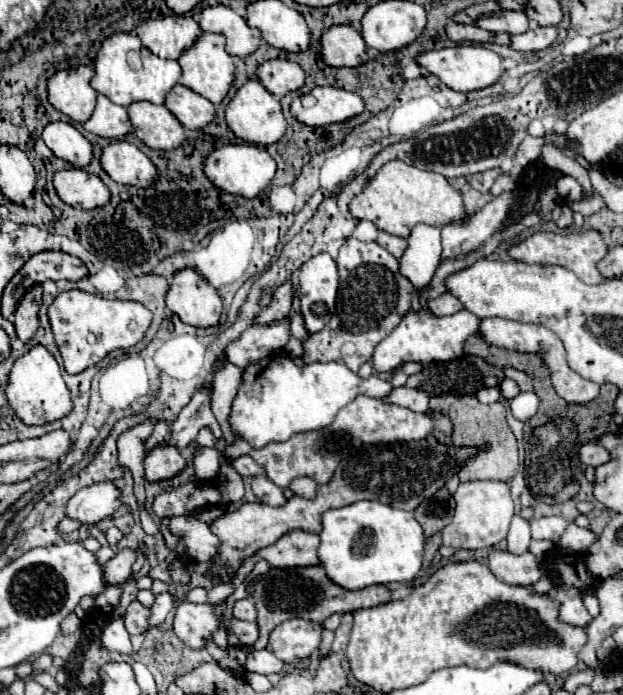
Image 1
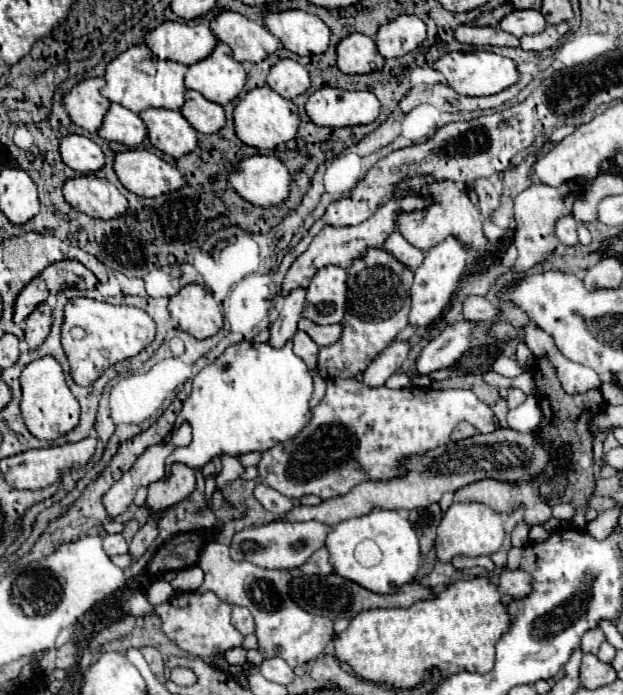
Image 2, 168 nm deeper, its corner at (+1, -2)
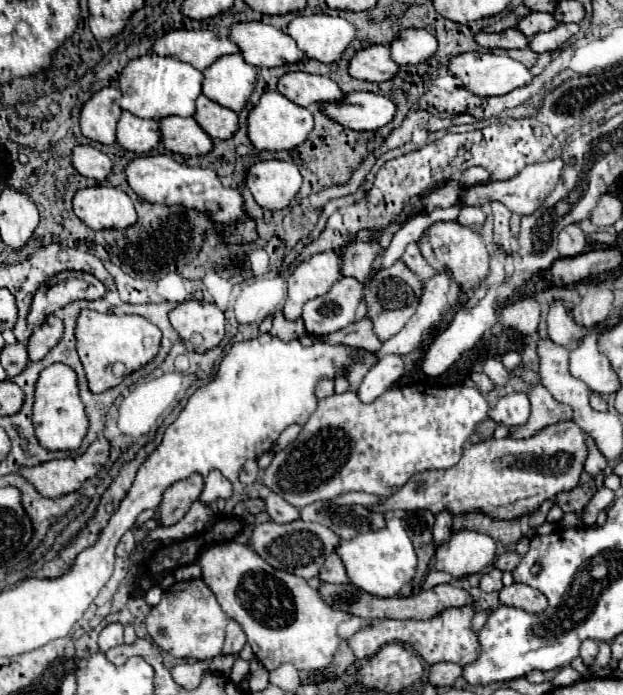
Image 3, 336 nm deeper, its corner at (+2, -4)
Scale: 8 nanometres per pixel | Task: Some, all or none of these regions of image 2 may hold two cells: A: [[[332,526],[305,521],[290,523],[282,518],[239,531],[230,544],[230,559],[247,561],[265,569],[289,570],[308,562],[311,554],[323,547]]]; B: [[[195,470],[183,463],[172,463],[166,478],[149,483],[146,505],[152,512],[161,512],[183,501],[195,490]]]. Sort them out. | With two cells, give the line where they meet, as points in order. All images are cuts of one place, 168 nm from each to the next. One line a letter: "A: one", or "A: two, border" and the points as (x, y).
A: one
B: one

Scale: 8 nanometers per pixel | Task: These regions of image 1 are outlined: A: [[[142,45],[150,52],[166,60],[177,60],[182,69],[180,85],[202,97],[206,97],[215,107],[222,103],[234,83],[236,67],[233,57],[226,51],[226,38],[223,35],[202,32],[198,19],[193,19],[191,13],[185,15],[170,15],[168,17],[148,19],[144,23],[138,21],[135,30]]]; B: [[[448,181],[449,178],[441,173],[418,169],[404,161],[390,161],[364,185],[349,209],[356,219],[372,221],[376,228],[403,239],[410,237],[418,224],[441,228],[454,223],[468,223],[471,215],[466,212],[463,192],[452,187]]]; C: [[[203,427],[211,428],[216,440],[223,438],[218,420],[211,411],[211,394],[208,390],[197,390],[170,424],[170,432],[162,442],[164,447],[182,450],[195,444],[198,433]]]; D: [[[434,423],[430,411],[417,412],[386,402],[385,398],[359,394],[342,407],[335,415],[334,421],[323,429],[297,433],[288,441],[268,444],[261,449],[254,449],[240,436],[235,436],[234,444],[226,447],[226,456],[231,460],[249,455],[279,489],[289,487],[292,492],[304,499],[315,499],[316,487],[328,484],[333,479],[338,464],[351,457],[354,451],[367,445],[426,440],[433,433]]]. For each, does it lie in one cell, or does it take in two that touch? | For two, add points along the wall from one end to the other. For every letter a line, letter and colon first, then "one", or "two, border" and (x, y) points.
A: two, border (203, 32), (190, 46), (176, 59)
B: one
C: one
D: two, border (318, 484), (309, 476), (297, 476), (289, 483), (289, 486)

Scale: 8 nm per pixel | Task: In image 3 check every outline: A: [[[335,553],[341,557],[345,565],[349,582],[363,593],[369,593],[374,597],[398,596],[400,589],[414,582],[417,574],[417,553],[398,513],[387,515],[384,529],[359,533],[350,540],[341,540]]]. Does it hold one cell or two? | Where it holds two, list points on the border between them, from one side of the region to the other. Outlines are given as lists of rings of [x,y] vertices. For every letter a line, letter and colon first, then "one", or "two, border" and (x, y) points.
A: one

